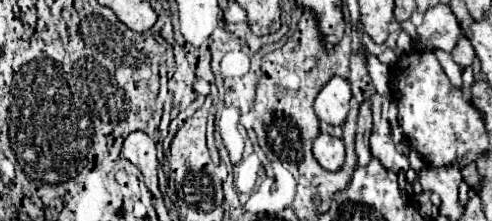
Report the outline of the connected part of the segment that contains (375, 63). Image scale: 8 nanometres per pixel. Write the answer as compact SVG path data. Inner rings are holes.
M368 54L366 56L366 68L368 68L368 74L374 82L374 88L380 96L388 96L390 94L390 88L388 88L388 82L390 82L390 72L388 72L388 66L384 66L378 56L374 54Z

